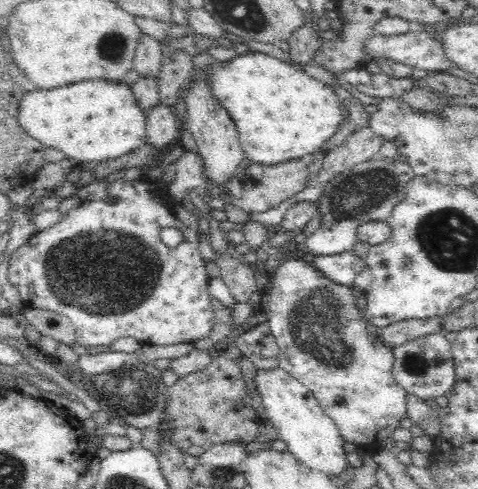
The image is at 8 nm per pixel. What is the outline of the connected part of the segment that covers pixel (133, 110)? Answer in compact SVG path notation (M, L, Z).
M84 80L64 88L27 91L16 117L32 138L62 150L78 166L111 161L147 142L145 112L126 82Z

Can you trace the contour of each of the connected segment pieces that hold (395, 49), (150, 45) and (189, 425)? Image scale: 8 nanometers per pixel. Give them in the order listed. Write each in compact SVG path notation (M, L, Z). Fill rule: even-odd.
M409 31L396 35L372 35L365 50L372 60L385 56L413 69L423 71L450 71L458 68L446 56L442 39L428 31Z
M140 34L134 50L133 69L140 77L157 78L163 59L163 45L153 36Z
M232 354L214 357L206 368L182 377L168 389L170 402L164 416L171 420L169 439L184 455L200 456L211 446L222 442L248 444L259 436L260 419L252 409L251 396Z

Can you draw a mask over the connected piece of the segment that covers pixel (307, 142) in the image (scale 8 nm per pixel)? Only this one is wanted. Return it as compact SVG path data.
M258 51L236 55L231 61L216 61L218 68L208 74L214 98L230 112L234 120L241 149L245 158L261 165L274 165L289 160L307 159L309 155L324 146L338 130L340 124L348 120L348 107L340 99L333 87L299 72L292 64Z

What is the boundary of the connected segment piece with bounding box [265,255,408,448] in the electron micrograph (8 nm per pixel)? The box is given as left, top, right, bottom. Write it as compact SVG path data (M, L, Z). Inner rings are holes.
M286 255L272 274L272 282L265 314L272 337L278 342L280 368L309 390L324 413L334 421L344 442L360 447L376 442L380 448L392 446L392 434L400 428L401 420L408 418L408 394L393 375L393 348L380 341L378 328L374 334L369 331L374 326L370 325L364 310L357 306L353 286L338 284L322 275L314 264Z

